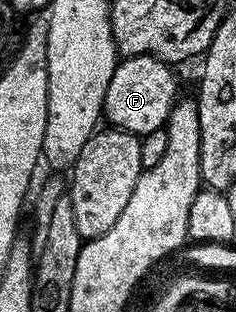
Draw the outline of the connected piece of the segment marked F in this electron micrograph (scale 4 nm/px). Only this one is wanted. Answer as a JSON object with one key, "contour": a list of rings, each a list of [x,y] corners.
{"contour":[[[149,53],[139,57],[122,57],[112,71],[102,104],[102,117],[110,120],[107,122],[113,128],[132,133],[139,139],[163,128],[174,110],[174,102],[180,97],[178,81],[170,69],[173,68],[167,62],[151,57]]]}

